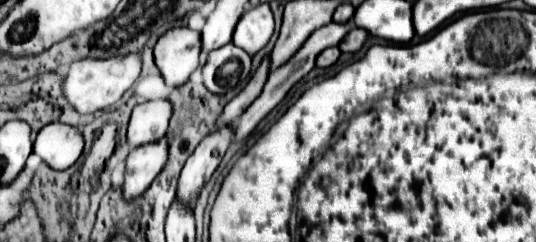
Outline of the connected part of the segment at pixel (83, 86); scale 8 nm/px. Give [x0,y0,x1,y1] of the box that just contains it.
[64,52,142,114]

